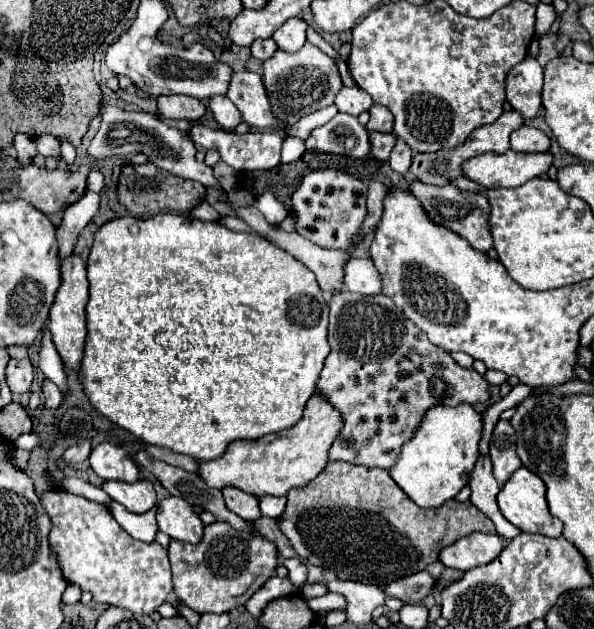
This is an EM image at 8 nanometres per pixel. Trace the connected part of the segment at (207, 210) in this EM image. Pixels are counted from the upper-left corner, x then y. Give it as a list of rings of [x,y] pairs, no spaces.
[[[201,202],[193,212],[191,212],[195,218],[201,218],[201,220],[213,220],[213,222],[219,222],[221,220],[221,212],[217,212],[215,208],[211,208],[207,202]]]

